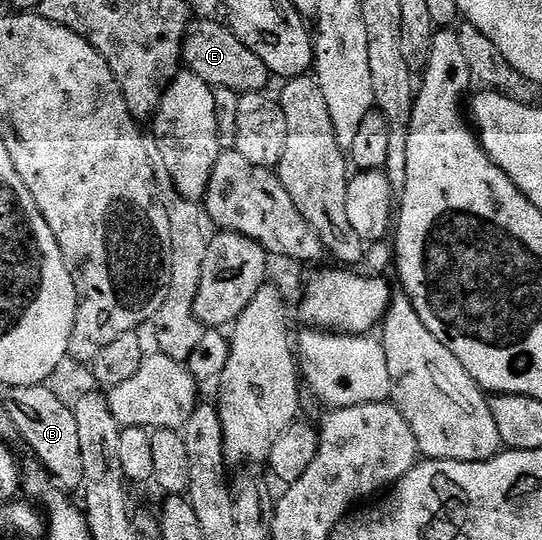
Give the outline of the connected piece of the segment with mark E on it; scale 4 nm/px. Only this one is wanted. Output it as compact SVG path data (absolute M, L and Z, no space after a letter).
M200 20L191 25L184 37L182 64L187 71L198 74L213 90L225 88L238 93L264 92L267 89L270 73L266 62L254 54L232 33L227 23L216 20Z

